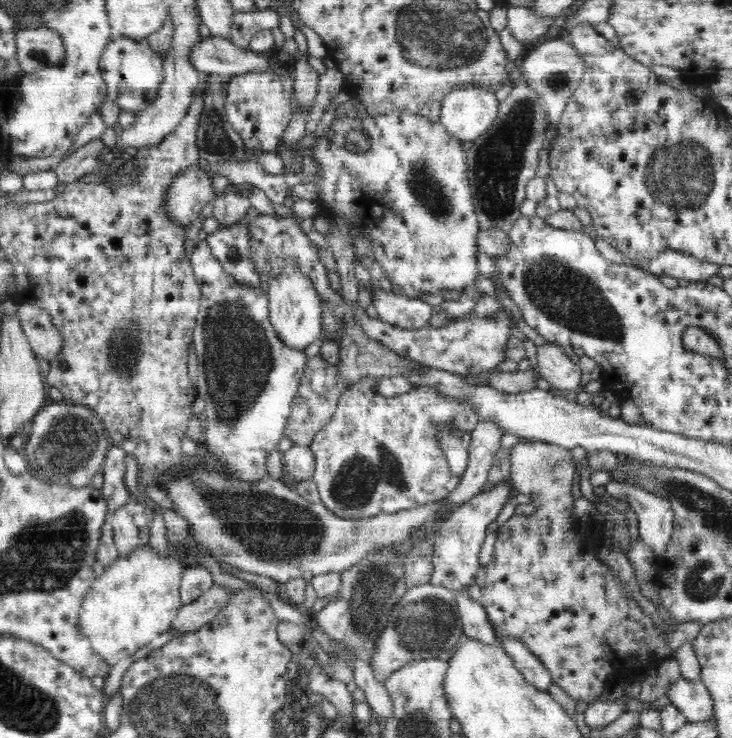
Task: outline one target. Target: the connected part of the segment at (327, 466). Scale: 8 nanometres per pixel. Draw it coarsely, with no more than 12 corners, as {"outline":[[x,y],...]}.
{"outline":[[362,378],[309,446],[346,519],[445,499],[437,441],[473,406]]}

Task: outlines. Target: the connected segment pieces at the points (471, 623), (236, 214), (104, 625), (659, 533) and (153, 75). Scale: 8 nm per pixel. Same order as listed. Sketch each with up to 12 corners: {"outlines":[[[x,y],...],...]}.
{"outlines":[[[459,592],[463,634],[484,644],[498,640],[481,603]],[[228,189],[213,200],[219,227],[236,225],[250,210],[246,193]],[[174,546],[119,556],[79,627],[113,667],[170,629],[190,564]],[[611,480],[607,494],[628,502],[639,536],[657,555],[669,546],[670,501],[636,485]],[[111,36],[99,60],[108,100],[138,114],[154,102],[163,59]]]}

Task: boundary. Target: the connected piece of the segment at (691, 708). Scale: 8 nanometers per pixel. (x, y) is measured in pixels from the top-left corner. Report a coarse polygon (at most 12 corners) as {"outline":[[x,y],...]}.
{"outline":[[680,675],[665,695],[690,722],[714,715],[701,681]]}

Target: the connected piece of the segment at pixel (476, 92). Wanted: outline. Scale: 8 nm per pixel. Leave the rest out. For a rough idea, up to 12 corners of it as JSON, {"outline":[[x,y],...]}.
{"outline":[[462,87],[442,99],[439,123],[464,141],[491,127],[494,91]]}

